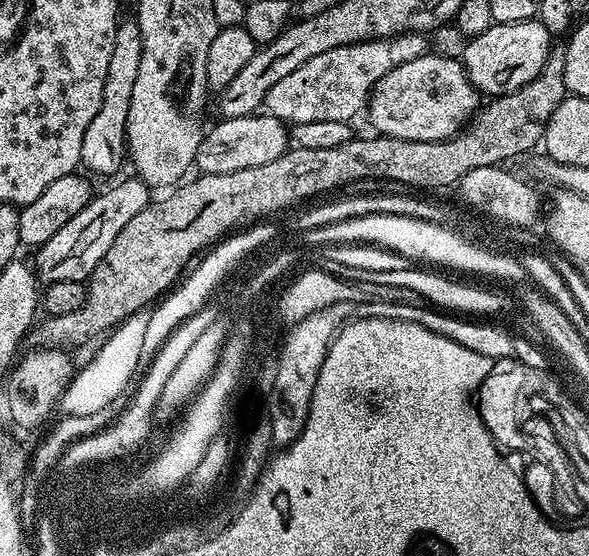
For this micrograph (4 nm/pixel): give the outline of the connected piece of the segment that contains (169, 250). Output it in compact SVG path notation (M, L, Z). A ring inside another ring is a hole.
M550 47L548 58L531 82L514 92L494 95L486 108L484 105L448 140L411 142L373 134L370 140L354 138L326 149L293 146L275 158L275 162L251 166L251 170L235 170L235 174L201 174L198 180L190 179L174 187L165 194L170 196L154 199L116 235L110 250L87 279L83 306L66 316L42 319L32 329L31 340L41 348L74 350L104 328L112 329L129 315L148 309L158 297L168 293L194 257L217 243L213 236L221 240L321 191L333 192L356 180L390 180L409 190L449 188L452 184L453 187L460 185L461 179L471 170L479 170L479 166L501 166L509 162L505 160L532 153L536 149L533 147L544 141L547 122L551 122L551 114L555 114L559 102L567 95L563 82L564 61L564 47Z

